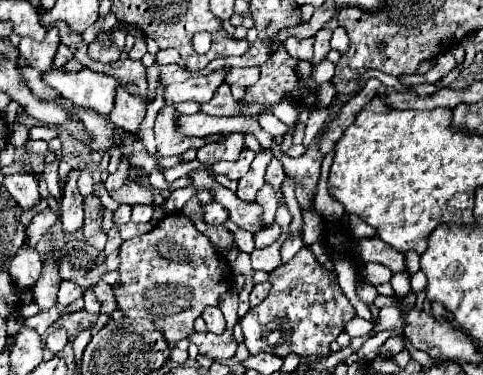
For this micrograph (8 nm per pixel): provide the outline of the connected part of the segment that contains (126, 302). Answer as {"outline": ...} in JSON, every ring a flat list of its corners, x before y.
{"outline":[[181,212,165,216,151,232,125,240,119,246,119,262,119,282,113,286,117,308,129,320,151,318,153,326,159,328,163,338,167,338,169,346,177,344,183,338,189,338,193,332,193,322,201,316,203,308,217,304,219,296,233,286,233,274,229,270,229,264,217,254,211,240,199,230,195,230,193,222]]}

